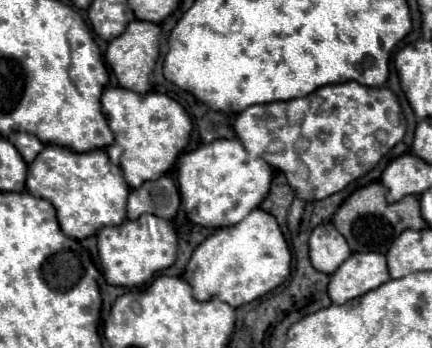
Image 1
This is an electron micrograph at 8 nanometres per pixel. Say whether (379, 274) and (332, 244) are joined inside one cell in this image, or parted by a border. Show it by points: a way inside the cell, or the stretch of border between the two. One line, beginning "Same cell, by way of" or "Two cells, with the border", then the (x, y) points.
Two cells, with the border (330, 275), (332, 275), (353, 253)

